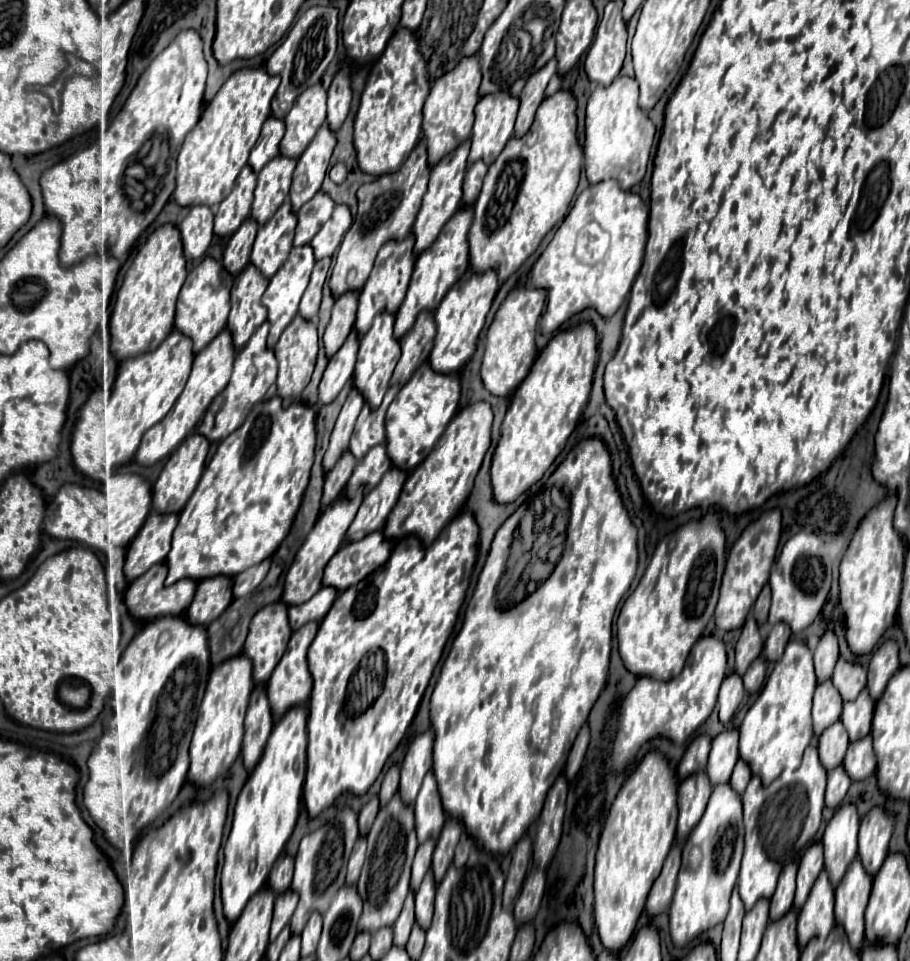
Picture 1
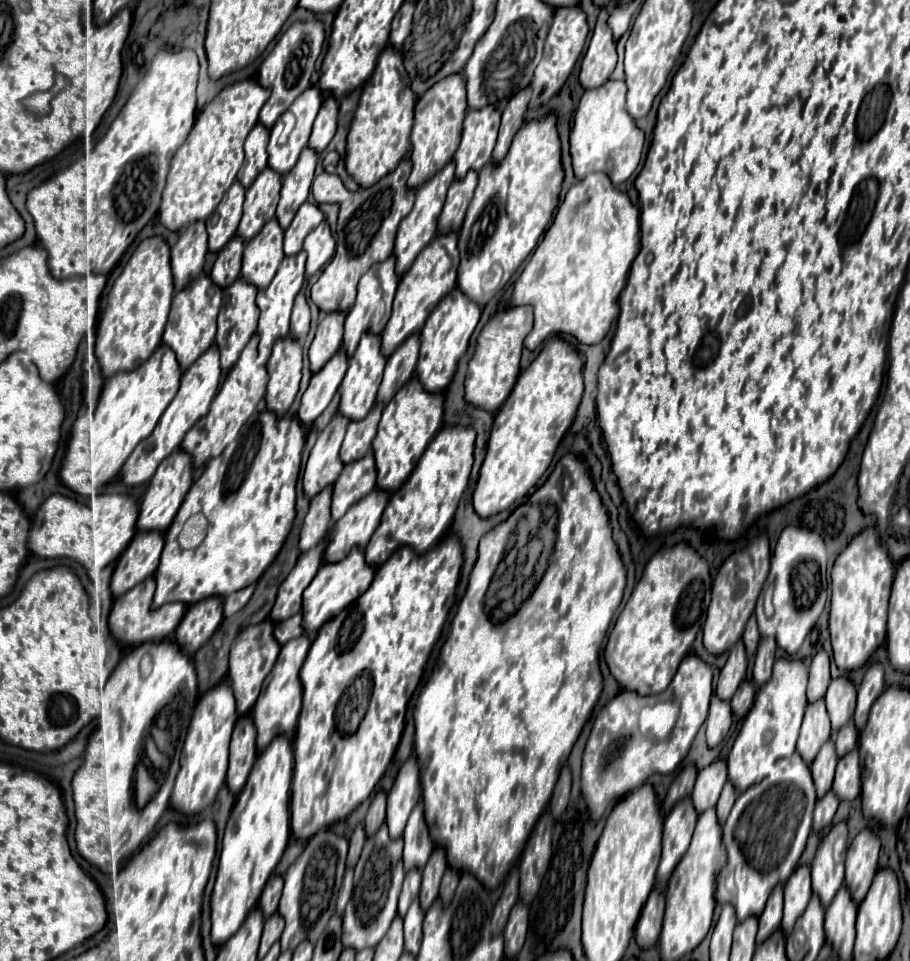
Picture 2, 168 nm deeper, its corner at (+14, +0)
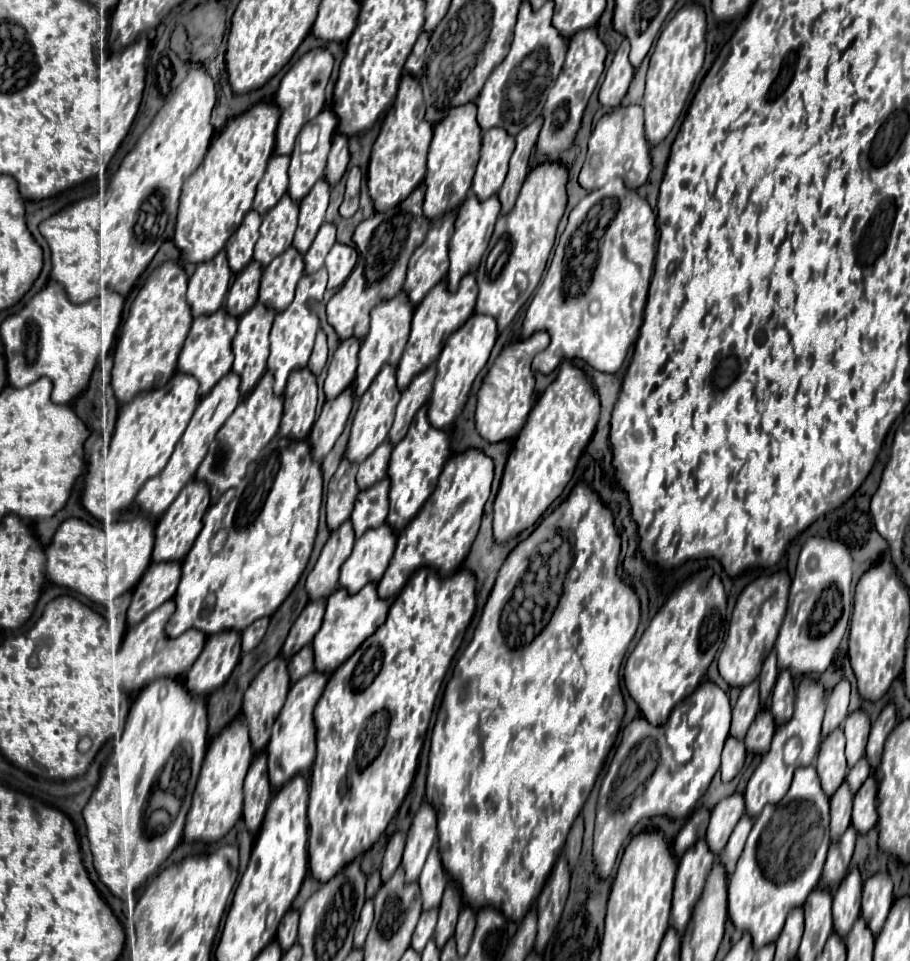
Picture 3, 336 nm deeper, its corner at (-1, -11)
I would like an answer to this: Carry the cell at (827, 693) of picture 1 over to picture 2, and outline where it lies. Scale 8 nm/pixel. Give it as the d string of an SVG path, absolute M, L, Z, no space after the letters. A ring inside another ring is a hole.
M820 699L806 707L806 715L804 715L796 749L802 755L802 759L810 765L812 759L816 759L816 751L820 751L820 747L828 739L830 739L830 719L828 719L826 705Z

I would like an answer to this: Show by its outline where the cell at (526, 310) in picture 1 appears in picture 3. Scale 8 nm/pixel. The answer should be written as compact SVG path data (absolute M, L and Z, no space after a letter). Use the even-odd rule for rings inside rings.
M545 330L533 332L529 338L511 342L507 344L493 366L489 368L481 390L477 394L477 412L475 412L475 422L477 422L477 432L489 440L489 442L499 442L505 438L515 438L519 430L523 428L529 410L533 408L533 386L535 386L535 376L531 370L531 360L535 354L543 352L549 346L549 334Z

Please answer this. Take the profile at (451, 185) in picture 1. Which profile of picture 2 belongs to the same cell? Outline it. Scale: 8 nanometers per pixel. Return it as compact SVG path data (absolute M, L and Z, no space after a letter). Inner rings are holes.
M448 163L440 173L436 173L430 181L426 181L422 187L416 189L416 203L414 209L410 211L408 217L402 219L396 235L396 247L394 247L394 257L396 257L396 273L402 277L408 267L412 267L416 255L436 237L436 219L444 207L446 201L446 191L450 183L454 181L454 163Z

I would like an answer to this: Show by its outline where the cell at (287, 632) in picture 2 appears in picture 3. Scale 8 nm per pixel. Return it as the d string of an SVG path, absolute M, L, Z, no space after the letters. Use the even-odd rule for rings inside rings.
M309 644L303 646L303 648L289 660L291 680L295 682L295 678L301 678L303 674L307 674L307 670L313 670L313 648L311 648Z

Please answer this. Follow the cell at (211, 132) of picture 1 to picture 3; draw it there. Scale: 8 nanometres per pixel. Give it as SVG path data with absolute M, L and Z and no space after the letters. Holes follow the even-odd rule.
M259 102L241 116L229 120L227 126L213 138L199 168L183 184L173 242L185 252L189 262L197 264L211 260L249 212L255 188L275 148L275 126L279 122L279 114L279 106Z

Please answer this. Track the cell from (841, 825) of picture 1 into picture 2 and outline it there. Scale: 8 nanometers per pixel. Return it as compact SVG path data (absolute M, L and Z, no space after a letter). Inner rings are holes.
M838 823L824 835L816 859L812 863L812 889L828 907L844 885L844 857L848 849L846 823Z

